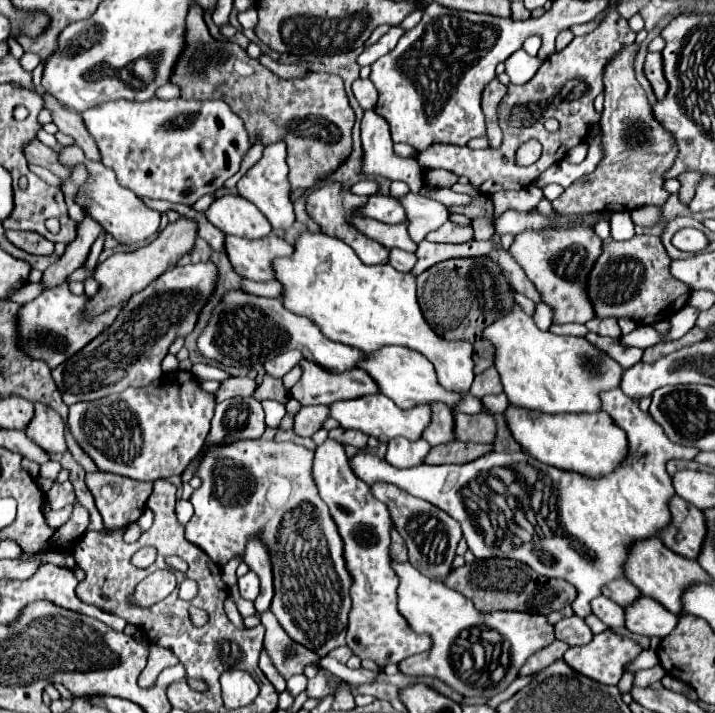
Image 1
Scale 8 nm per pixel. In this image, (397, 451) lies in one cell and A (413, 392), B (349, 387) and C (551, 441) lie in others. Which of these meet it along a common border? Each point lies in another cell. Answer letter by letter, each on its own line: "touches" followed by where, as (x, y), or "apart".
A: apart
B: apart
C: apart

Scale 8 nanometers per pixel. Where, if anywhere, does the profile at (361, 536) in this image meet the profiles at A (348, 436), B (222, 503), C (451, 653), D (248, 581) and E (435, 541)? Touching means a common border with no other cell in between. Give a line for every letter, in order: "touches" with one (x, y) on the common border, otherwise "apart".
A: touches (336, 440)
B: touches (342, 543)
C: touches (406, 619)
D: apart
E: touches (384, 504)

